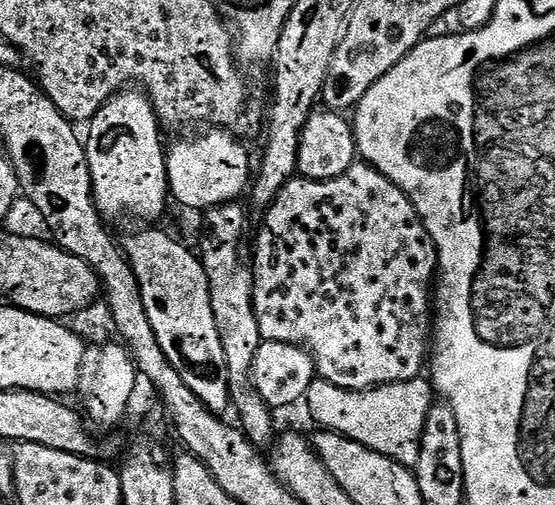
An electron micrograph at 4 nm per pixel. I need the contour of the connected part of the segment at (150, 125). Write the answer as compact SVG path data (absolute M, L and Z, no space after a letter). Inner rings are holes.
M140 90L117 92L101 106L96 117L87 125L88 140L83 141L84 153L88 159L88 169L92 179L92 197L96 209L104 218L110 216L133 216L140 222L156 222L170 204L168 191L168 171L166 170L166 148L160 145L162 125L152 111L147 95Z

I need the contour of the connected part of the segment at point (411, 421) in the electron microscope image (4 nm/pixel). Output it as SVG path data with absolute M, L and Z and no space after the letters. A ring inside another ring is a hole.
M317 378L309 386L306 397L308 412L321 429L362 442L362 446L411 469L418 462L422 426L433 403L434 389L424 378L366 388L363 392L351 392L349 388L339 388Z

